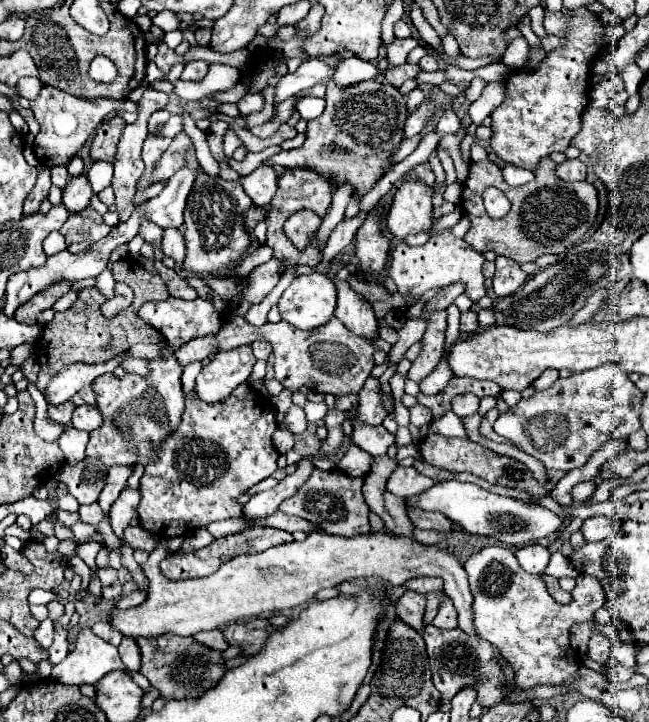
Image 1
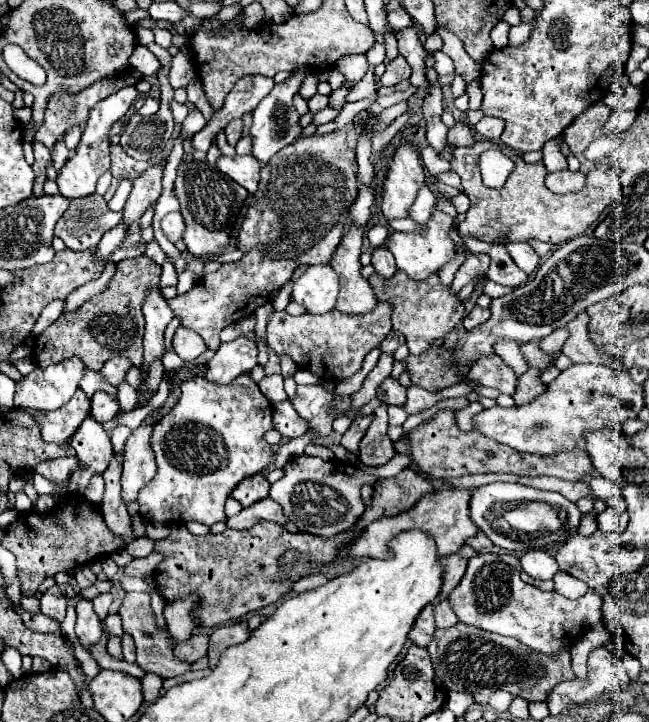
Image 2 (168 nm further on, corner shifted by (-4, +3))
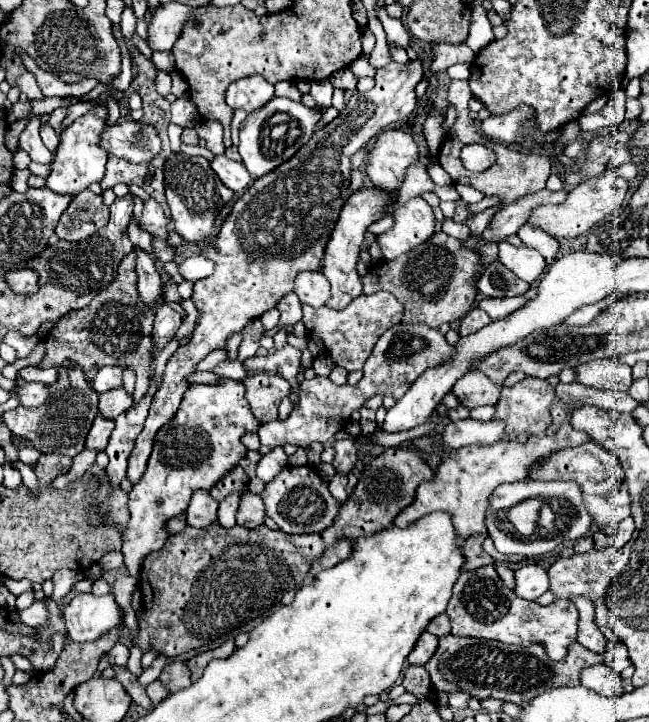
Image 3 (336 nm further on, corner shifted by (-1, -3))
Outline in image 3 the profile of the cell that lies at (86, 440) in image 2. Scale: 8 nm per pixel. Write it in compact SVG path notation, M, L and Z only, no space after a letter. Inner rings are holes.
M97 417L93 421L93 427L85 439L85 449L91 449L91 451L105 451L105 445L109 441L109 433L113 431L113 421L111 419L105 419L105 417Z

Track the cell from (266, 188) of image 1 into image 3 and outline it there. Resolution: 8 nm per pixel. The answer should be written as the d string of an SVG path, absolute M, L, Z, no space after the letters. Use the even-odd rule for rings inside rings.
M225 155L215 157L211 161L211 167L219 175L219 179L229 189L233 189L235 193L243 193L249 187L249 183L251 183L251 177L249 177L249 171L245 169L245 165L243 163L237 163L237 161L231 161Z

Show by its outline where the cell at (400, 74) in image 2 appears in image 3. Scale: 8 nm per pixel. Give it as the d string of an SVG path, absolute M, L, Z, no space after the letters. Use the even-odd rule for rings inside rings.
M411 61L407 65L399 65L399 63L389 63L387 67L379 69L375 75L375 87L371 91L357 91L349 97L345 109L341 115L337 115L329 125L325 125L323 129L317 129L317 133L313 133L313 137L309 139L309 143L305 147L301 147L289 161L285 161L285 165L277 167L273 173L267 173L265 177L259 177L245 193L243 197L239 197L233 205L231 215L227 217L227 221L221 227L221 233L217 235L217 239L213 239L209 245L201 247L201 253L205 257L209 257L211 261L217 263L215 271L211 277L201 279L195 283L193 289L193 303L199 311L199 319L197 319L197 327L193 331L191 341L177 349L171 359L167 361L161 385L153 397L153 405L149 409L149 417L145 421L145 429L139 433L133 453L129 455L129 469L127 469L127 479L131 483L137 483L145 469L147 469L147 461L151 455L151 447L153 447L153 437L155 433L169 423L177 409L179 403L183 399L185 389L189 389L189 375L197 373L197 365L199 361L215 351L215 349L223 349L225 347L225 339L235 333L241 331L251 319L261 317L265 311L273 309L279 299L287 293L293 291L293 283L295 283L295 275L303 269L309 271L319 271L321 269L321 261L325 255L325 245L331 237L333 225L337 225L337 217L341 213L341 207L345 205L345 199L349 197L349 183L351 183L351 157L365 147L365 143L369 139L373 139L375 135L379 135L381 131L385 131L387 125L405 119L417 103L417 95L415 95L415 85L423 79L423 67L419 61Z

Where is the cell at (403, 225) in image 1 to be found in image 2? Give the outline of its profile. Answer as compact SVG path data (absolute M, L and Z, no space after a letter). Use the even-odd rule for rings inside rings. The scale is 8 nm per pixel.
M402 143L396 147L388 163L388 173L384 179L382 213L390 219L408 217L410 205L416 199L418 189L424 185L426 175L420 155L414 145Z

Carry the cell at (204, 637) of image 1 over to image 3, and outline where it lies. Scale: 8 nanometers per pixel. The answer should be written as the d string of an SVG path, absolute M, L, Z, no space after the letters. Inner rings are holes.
M173 659L165 665L165 669L161 671L161 677L159 677L171 693L191 685L191 673L189 673L189 667L187 667L187 661L181 661L181 659Z

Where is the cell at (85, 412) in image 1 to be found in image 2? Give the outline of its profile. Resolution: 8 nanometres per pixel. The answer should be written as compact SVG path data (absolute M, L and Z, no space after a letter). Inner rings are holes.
M96 391L92 397L92 419L98 423L110 421L120 411L118 399L114 395L108 395L106 391Z

